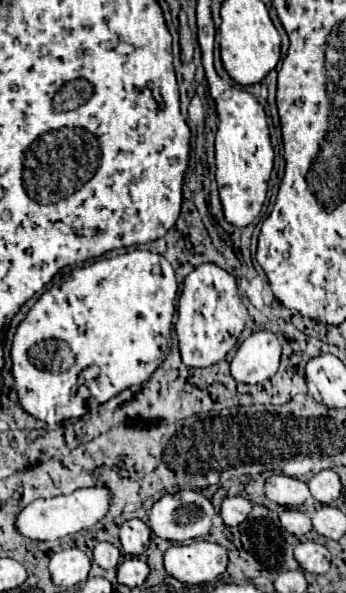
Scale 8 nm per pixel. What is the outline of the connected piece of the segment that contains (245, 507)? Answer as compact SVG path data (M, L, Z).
M227 497L221 503L221 519L227 527L235 527L247 519L247 515L251 513L251 507L253 507L251 501L243 497Z

